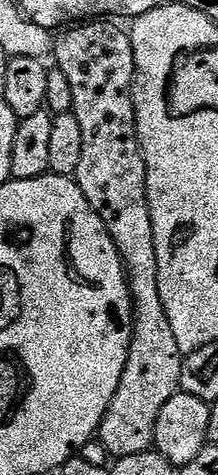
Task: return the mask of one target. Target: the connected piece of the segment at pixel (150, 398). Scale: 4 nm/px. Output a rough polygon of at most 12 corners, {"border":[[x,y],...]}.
{"border":[[94,18],[51,56],[83,130],[75,177],[133,296],[133,342],[99,429],[148,452],[183,354],[159,298],[133,38]]}

